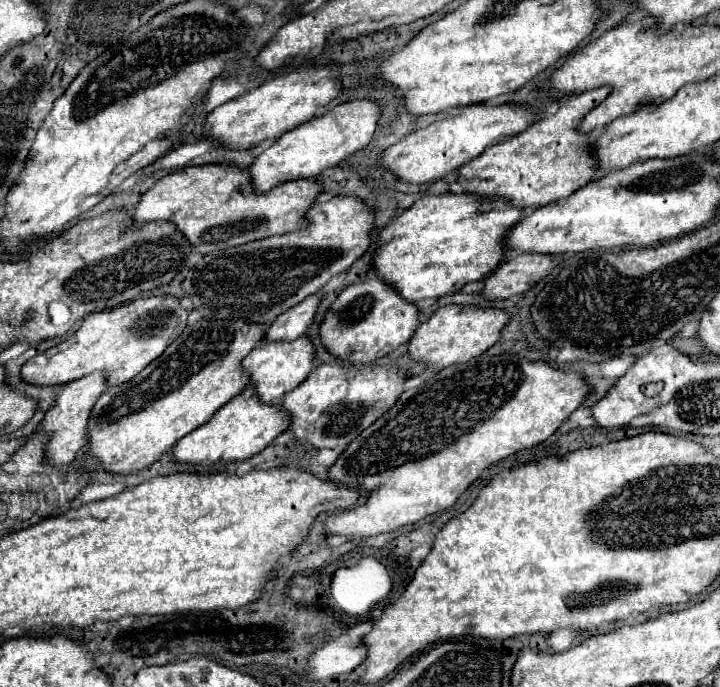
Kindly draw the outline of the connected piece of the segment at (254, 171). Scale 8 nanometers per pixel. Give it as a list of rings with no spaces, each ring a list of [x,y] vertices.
[[[354,99],[348,103],[340,103],[328,109],[328,113],[314,117],[312,121],[302,123],[296,129],[284,133],[272,147],[264,149],[256,157],[256,161],[248,167],[254,179],[254,191],[264,193],[286,181],[296,181],[302,177],[306,179],[318,177],[324,169],[334,167],[352,153],[364,149],[372,141],[380,115],[382,115],[382,105],[378,105],[378,101]]]

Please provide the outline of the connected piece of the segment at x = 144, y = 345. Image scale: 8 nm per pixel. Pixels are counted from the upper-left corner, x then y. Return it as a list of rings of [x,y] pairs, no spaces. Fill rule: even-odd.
[[[156,295],[148,299],[136,299],[132,303],[92,313],[84,319],[82,327],[56,347],[38,353],[22,367],[22,377],[36,385],[64,385],[72,379],[80,379],[94,371],[108,373],[108,385],[120,385],[138,375],[148,363],[152,363],[174,339],[178,339],[186,327],[188,311],[174,295]]]

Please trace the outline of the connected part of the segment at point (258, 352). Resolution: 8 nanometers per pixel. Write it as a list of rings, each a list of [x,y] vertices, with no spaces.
[[[302,335],[300,339],[294,341],[272,341],[272,343],[258,345],[244,359],[244,369],[250,373],[260,401],[280,403],[288,391],[296,389],[310,375],[310,371],[316,367],[314,359],[316,359],[316,347],[310,341],[310,337]]]

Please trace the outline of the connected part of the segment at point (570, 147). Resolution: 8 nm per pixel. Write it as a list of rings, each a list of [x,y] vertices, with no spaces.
[[[608,85],[584,91],[564,103],[558,113],[536,121],[524,133],[514,135],[500,145],[486,149],[480,157],[460,169],[458,183],[466,187],[466,193],[486,197],[502,195],[522,209],[536,209],[540,205],[548,205],[572,195],[598,175],[596,167],[592,167],[592,155],[588,155],[588,143],[592,143],[596,135],[578,131],[580,119],[584,119],[586,111],[598,107],[602,99],[610,95],[610,91],[612,89]]]

